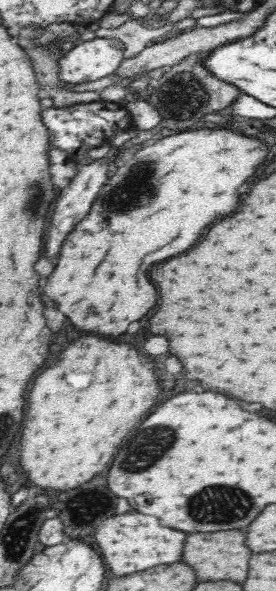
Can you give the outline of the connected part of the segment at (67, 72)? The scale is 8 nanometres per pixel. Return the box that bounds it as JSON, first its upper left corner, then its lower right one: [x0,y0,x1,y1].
[59,37,126,83]

